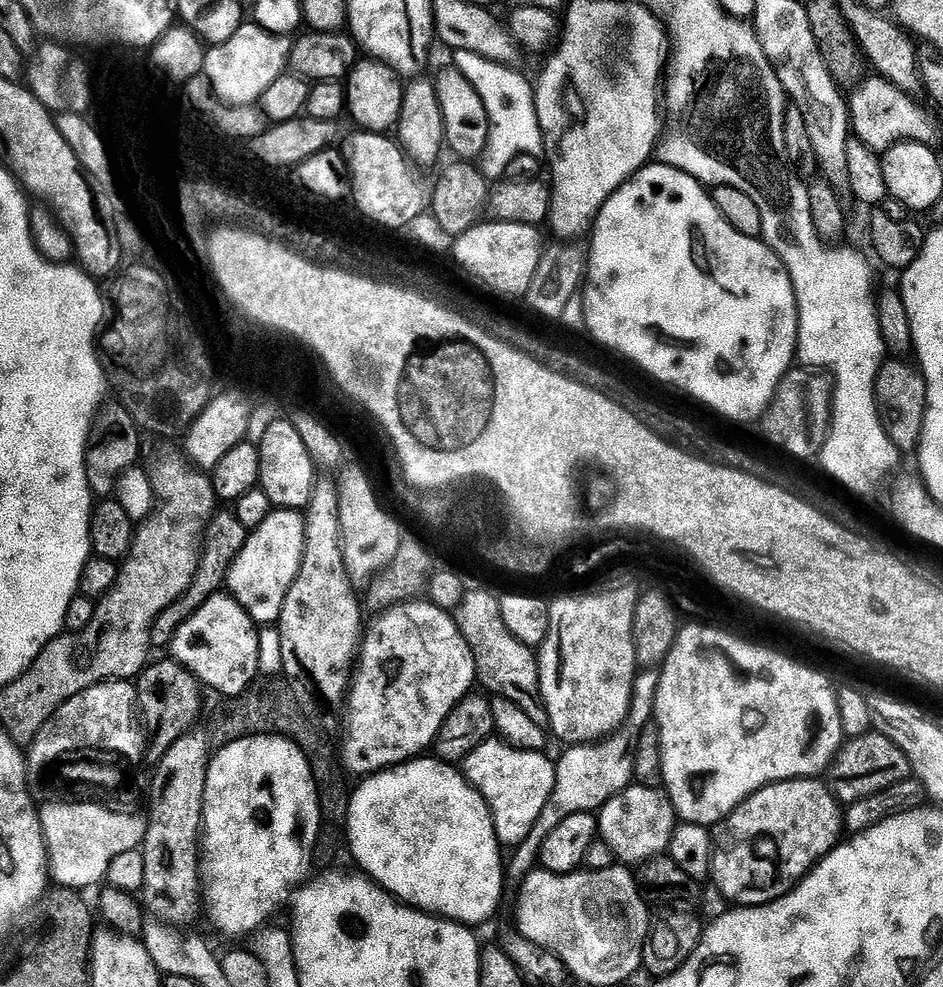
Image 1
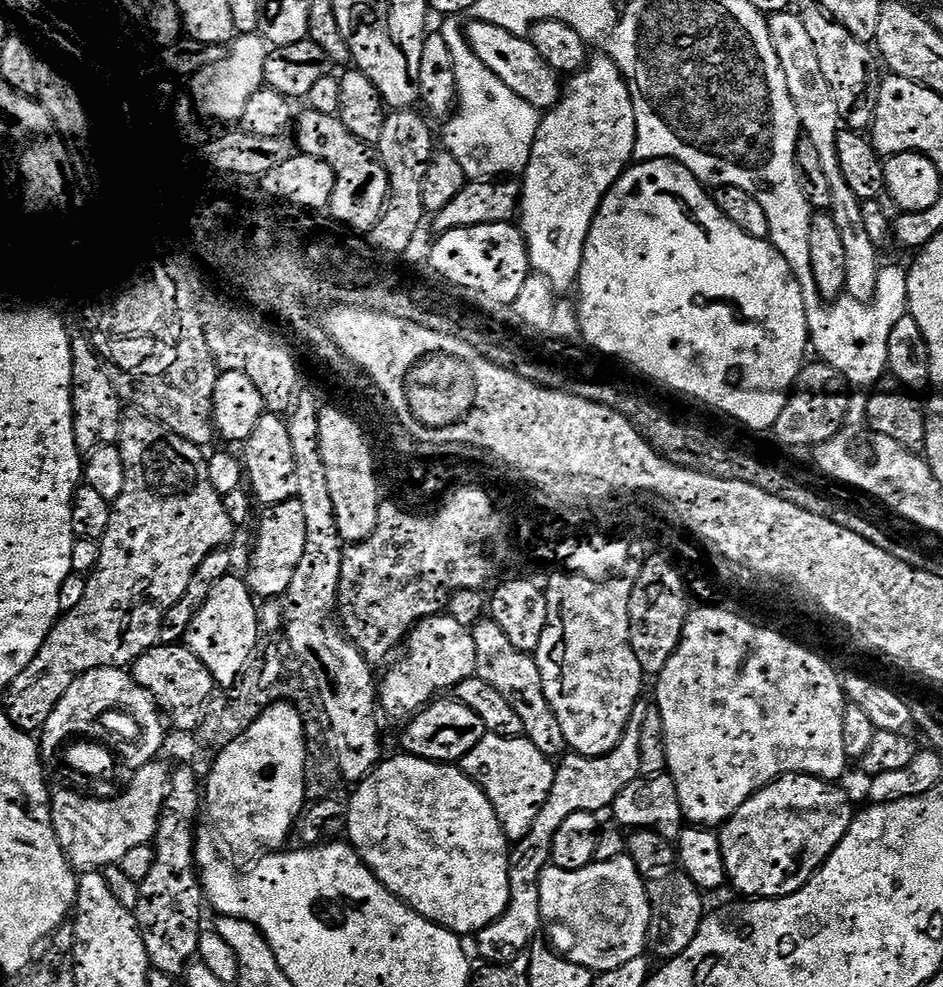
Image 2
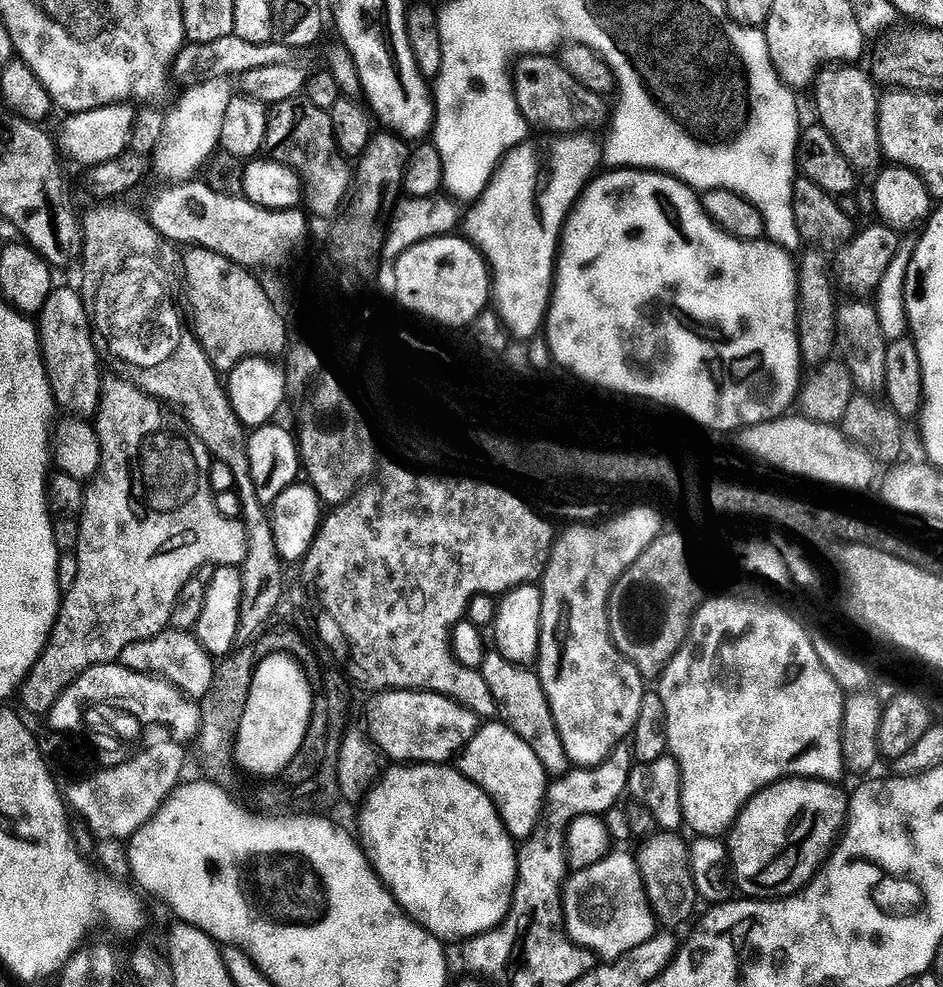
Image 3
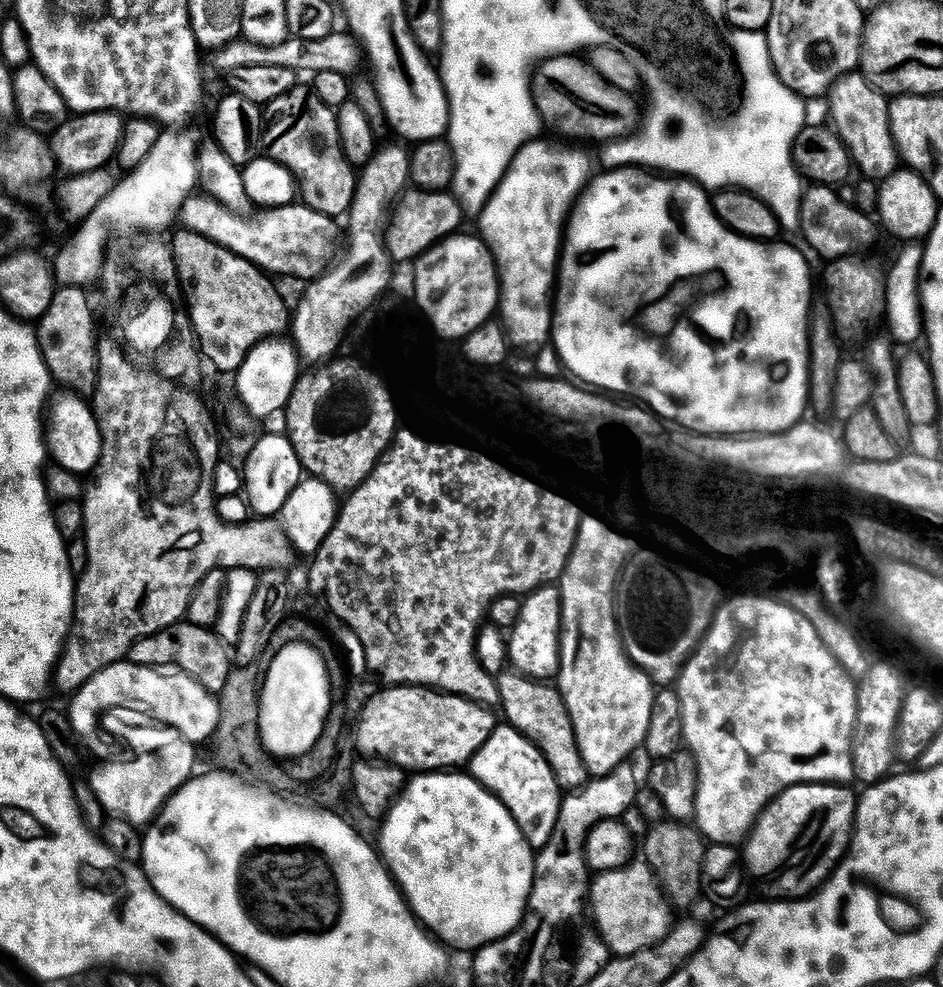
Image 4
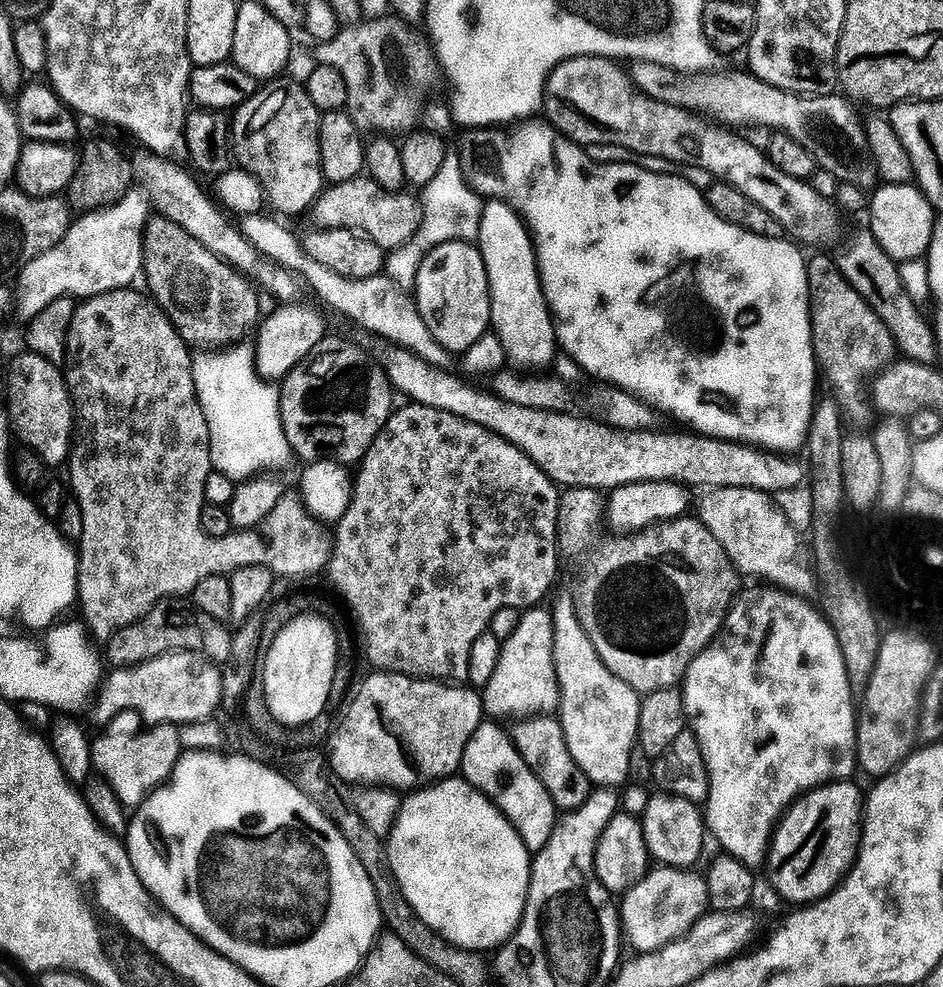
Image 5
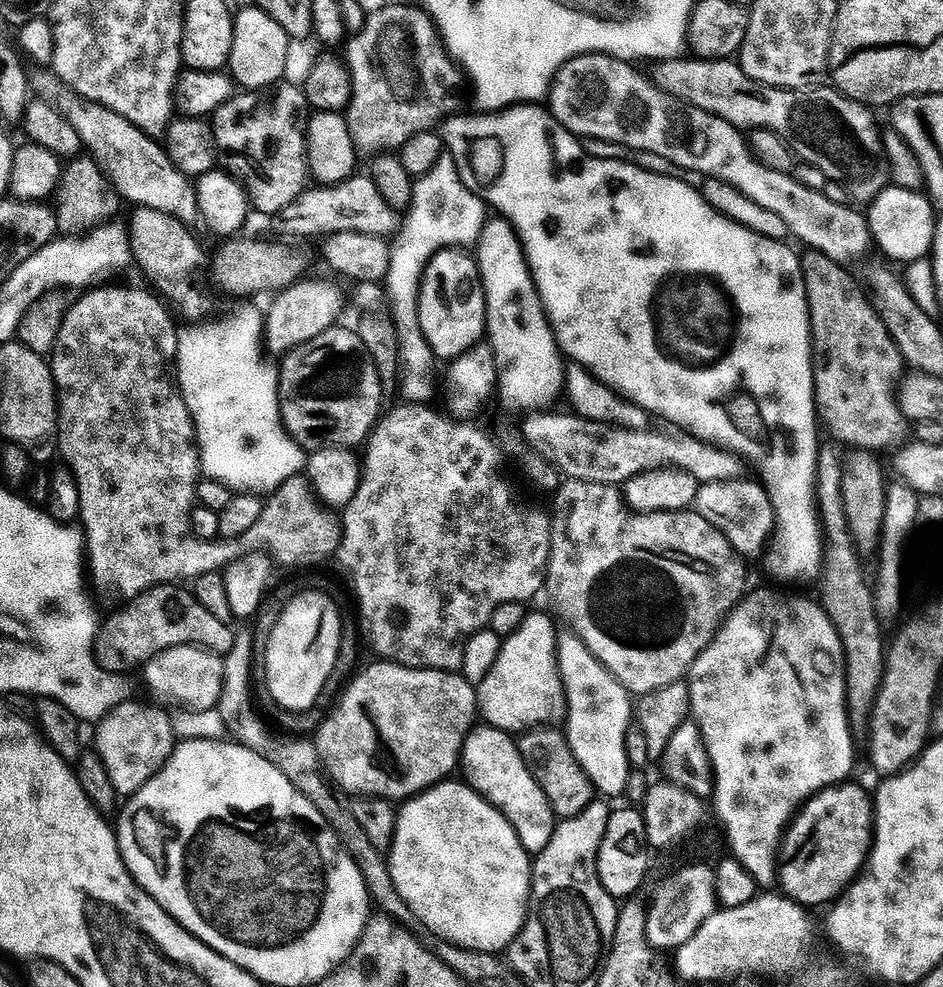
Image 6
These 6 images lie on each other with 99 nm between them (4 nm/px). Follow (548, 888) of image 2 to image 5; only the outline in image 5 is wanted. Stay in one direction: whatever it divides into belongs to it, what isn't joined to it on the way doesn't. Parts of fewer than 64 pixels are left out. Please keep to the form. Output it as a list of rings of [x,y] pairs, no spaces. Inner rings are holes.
[[[656,866],[623,893],[619,905],[622,932],[637,953],[659,952],[687,934],[709,911],[708,881],[699,871]]]

